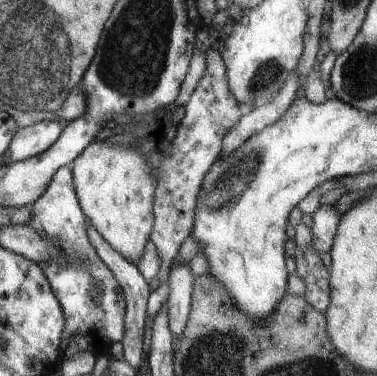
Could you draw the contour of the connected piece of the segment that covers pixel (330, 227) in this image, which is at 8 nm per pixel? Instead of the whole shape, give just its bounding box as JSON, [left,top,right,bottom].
[311,204,343,253]

